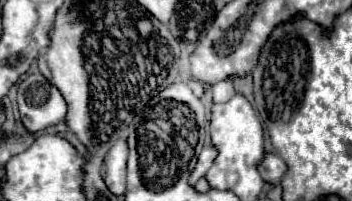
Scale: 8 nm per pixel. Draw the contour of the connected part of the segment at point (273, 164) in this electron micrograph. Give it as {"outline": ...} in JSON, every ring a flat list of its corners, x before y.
{"outline":[[265,154,265,160,259,164,259,172,265,182,281,184,281,180,287,172,287,164,277,154]]}

